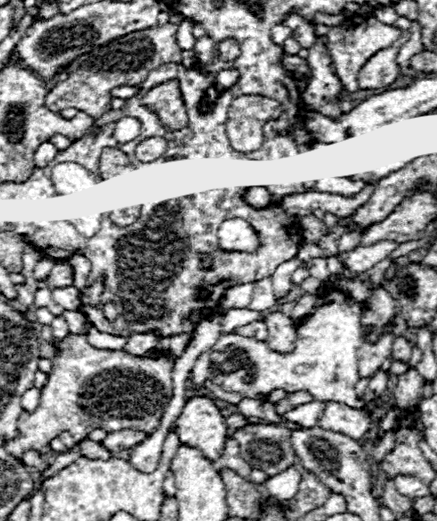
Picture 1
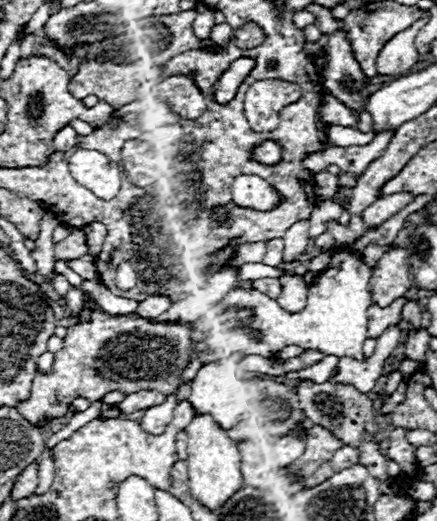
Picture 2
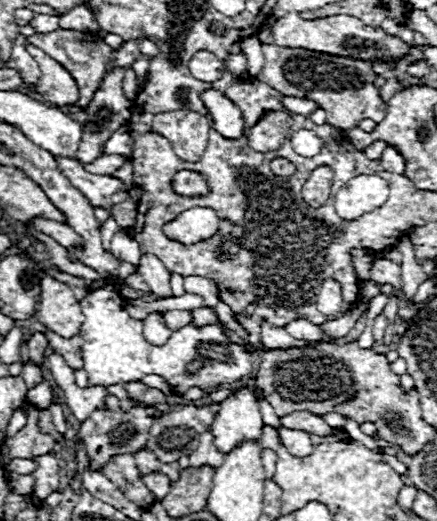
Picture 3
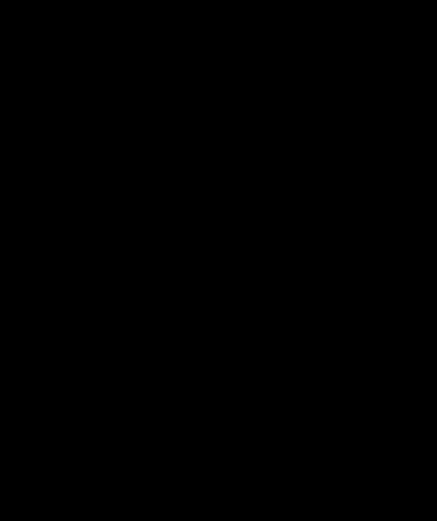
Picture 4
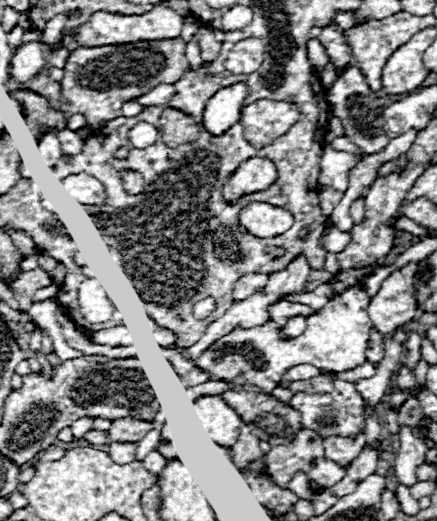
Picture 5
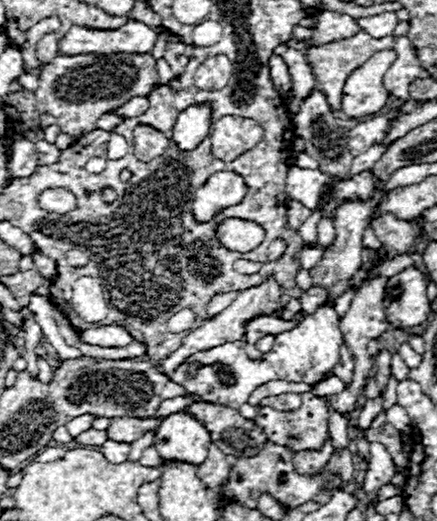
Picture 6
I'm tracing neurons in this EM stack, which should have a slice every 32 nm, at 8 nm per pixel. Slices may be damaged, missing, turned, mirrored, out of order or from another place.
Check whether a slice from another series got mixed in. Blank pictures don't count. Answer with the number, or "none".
none

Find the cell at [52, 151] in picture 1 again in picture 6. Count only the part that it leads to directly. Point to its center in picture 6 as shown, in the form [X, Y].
[22, 154]

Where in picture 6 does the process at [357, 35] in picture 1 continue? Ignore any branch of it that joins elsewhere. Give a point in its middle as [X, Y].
[332, 64]

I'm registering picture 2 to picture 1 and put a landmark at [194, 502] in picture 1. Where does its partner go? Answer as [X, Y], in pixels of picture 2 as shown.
[207, 467]

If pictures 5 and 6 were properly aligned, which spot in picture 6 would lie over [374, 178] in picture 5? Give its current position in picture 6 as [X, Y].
[338, 196]

